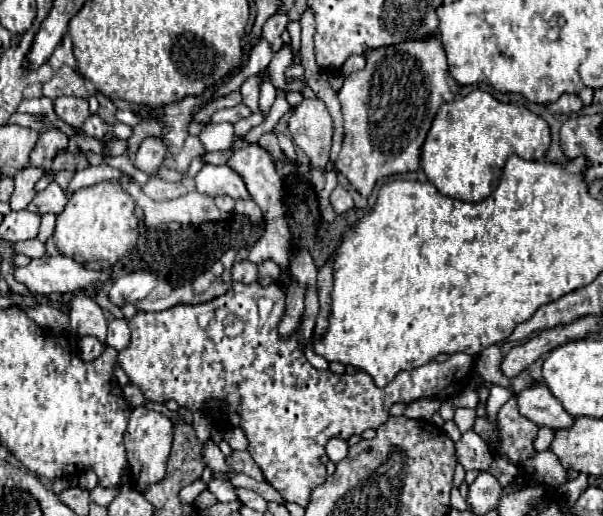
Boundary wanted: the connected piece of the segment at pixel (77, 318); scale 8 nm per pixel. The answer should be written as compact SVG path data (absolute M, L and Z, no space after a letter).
M75 295L71 299L71 327L77 335L93 335L99 341L105 343L107 333L107 319L103 315L103 309L87 295Z

